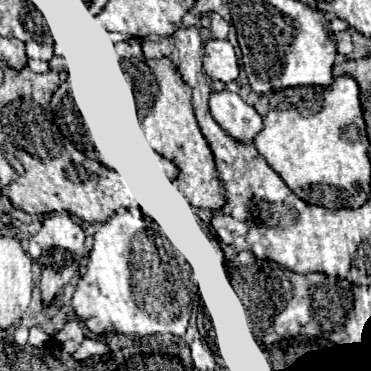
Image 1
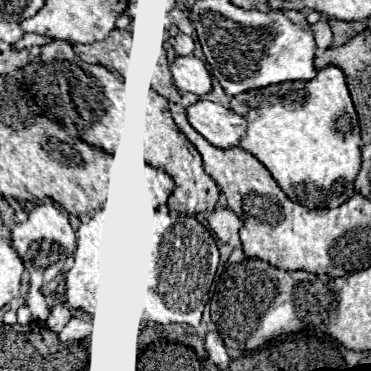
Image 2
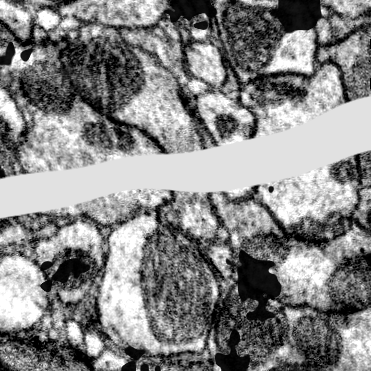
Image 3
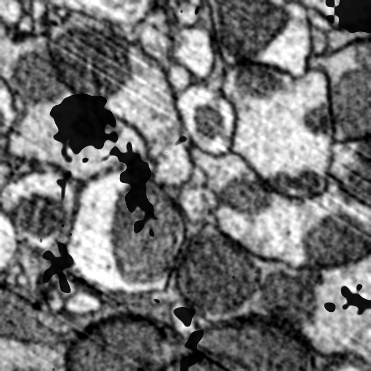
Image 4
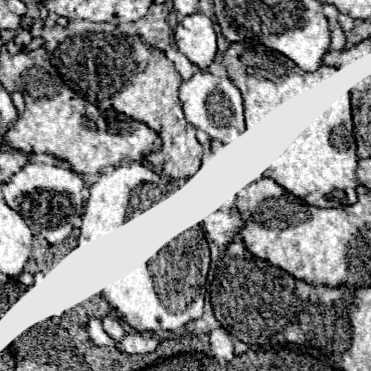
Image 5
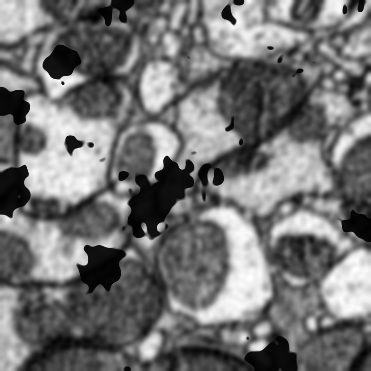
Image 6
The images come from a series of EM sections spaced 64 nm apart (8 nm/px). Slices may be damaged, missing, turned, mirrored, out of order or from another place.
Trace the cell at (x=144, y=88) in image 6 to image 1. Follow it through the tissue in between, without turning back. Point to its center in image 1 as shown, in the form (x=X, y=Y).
(x=220, y=62)

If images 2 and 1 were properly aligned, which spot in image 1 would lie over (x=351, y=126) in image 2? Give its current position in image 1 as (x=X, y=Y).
(x=359, y=133)

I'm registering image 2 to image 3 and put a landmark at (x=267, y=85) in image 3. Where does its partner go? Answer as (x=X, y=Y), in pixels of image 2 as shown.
(x=261, y=92)

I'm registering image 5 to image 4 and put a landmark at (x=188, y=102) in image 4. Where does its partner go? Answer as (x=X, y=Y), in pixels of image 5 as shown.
(x=193, y=88)

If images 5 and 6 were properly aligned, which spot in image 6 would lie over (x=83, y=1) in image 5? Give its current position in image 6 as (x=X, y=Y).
(x=275, y=34)

